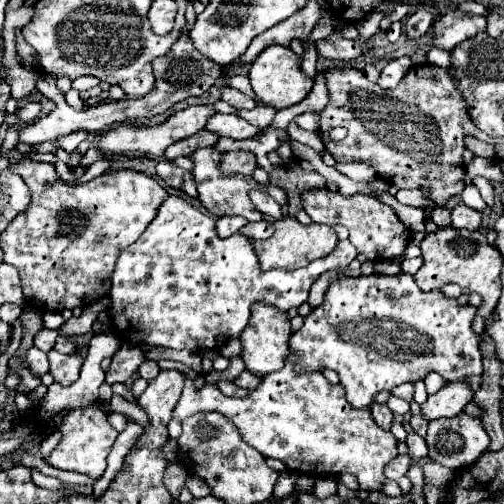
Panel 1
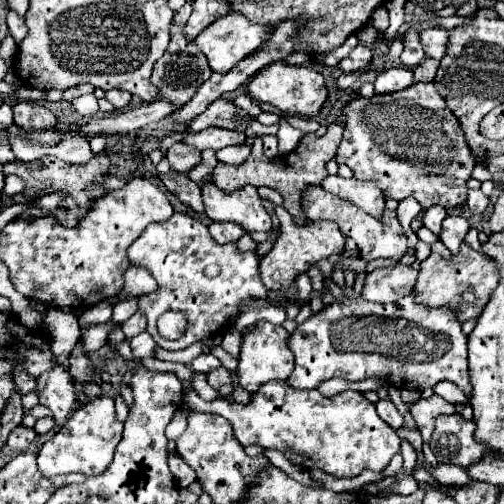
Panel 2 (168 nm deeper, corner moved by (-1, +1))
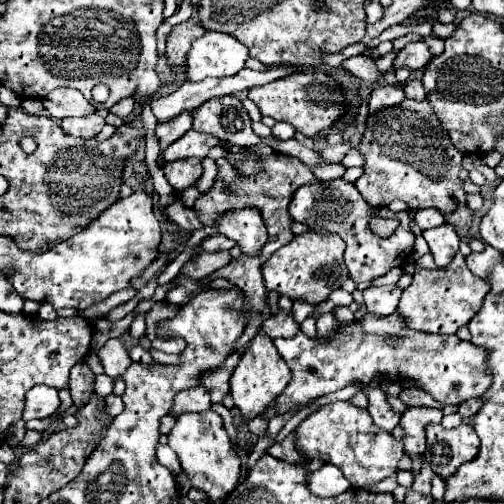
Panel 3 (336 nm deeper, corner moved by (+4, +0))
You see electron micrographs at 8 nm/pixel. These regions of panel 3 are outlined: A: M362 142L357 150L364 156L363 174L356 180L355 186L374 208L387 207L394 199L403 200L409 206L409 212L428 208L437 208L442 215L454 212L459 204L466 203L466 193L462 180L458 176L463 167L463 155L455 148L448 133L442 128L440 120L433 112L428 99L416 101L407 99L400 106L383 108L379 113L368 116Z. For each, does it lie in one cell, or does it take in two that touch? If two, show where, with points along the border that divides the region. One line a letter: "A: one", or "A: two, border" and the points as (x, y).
A: one

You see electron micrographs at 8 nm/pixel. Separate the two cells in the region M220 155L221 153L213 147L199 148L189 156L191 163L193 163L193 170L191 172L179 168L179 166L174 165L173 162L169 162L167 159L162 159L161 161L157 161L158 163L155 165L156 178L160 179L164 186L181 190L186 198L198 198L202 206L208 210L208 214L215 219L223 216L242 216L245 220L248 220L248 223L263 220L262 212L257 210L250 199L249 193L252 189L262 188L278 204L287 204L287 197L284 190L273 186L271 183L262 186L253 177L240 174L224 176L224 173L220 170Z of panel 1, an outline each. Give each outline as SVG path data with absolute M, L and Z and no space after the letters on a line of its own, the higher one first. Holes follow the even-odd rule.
M204 147L199 148L189 156L191 163L193 163L191 173L195 178L197 191L199 192L199 197L197 198L200 200L202 206L208 210L209 215L215 219L223 216L242 216L245 220L248 220L248 223L260 222L263 220L263 214L254 206L249 195L252 189L259 188L266 190L278 204L287 204L284 190L273 186L271 183L262 186L253 177L240 174L224 176L224 173L220 170L220 155L221 153L213 147Z
M167 159L157 162L155 165L156 178L160 179L164 186L181 190L186 198L199 197L195 178L191 172L179 168L179 166L174 165L173 162L169 162Z

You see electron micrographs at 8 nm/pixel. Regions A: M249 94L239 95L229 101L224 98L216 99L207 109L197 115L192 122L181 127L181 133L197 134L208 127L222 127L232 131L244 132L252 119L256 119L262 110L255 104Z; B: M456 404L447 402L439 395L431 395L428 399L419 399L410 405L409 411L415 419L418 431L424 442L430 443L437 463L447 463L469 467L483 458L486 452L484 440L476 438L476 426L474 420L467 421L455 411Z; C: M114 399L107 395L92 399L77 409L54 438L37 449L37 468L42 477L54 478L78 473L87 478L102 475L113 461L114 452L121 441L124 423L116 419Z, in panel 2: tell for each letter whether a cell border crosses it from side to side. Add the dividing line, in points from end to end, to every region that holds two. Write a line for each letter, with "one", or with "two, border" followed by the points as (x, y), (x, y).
A: two, border (231, 102), (243, 109), (252, 118)
B: two, border (455, 413), (440, 414), (435, 419), (429, 442)
C: one

